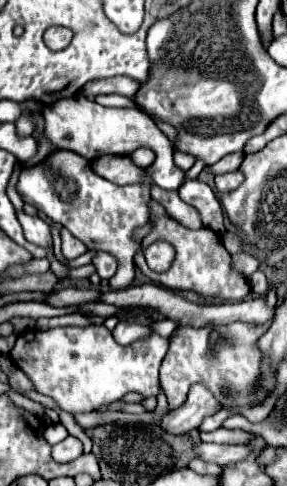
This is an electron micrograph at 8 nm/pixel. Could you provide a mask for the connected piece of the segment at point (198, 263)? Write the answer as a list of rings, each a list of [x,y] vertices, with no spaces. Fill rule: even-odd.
[[[152,198],[149,202],[149,207],[153,227],[143,237],[143,247],[149,247],[155,241],[167,241],[175,249],[175,259],[173,259],[171,267],[167,271],[163,271],[163,273],[149,271],[147,261],[145,261],[145,257],[141,253],[135,257],[135,265],[153,283],[165,285],[169,289],[189,289],[189,291],[197,291],[197,293],[207,295],[207,297],[221,297],[221,299],[235,299],[235,301],[241,301],[251,293],[251,287],[249,287],[247,279],[243,279],[241,275],[237,275],[231,269],[231,255],[221,245],[221,237],[217,233],[213,233],[211,229],[199,229],[199,231],[185,229],[173,217],[169,217],[164,207]]]

